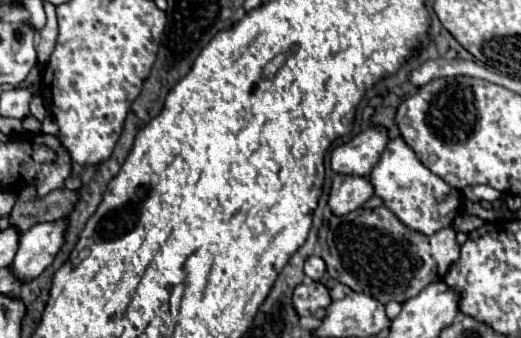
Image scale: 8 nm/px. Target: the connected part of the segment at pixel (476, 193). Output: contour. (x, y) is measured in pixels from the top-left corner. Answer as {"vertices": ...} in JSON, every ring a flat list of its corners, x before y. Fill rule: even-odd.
{"vertices":[[475,185,475,187,467,187,465,191,465,197,473,203,479,203,479,201,495,201,501,197,501,193,493,187,487,187,487,185]]}

